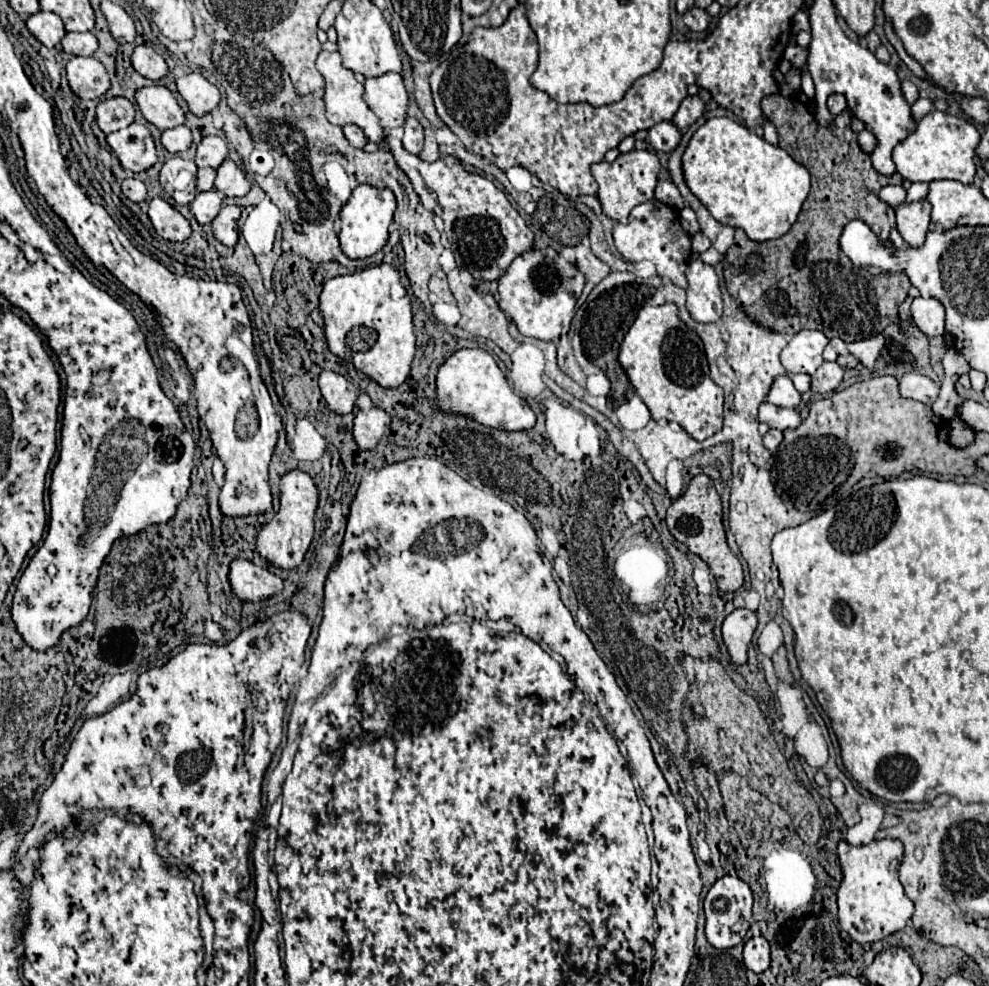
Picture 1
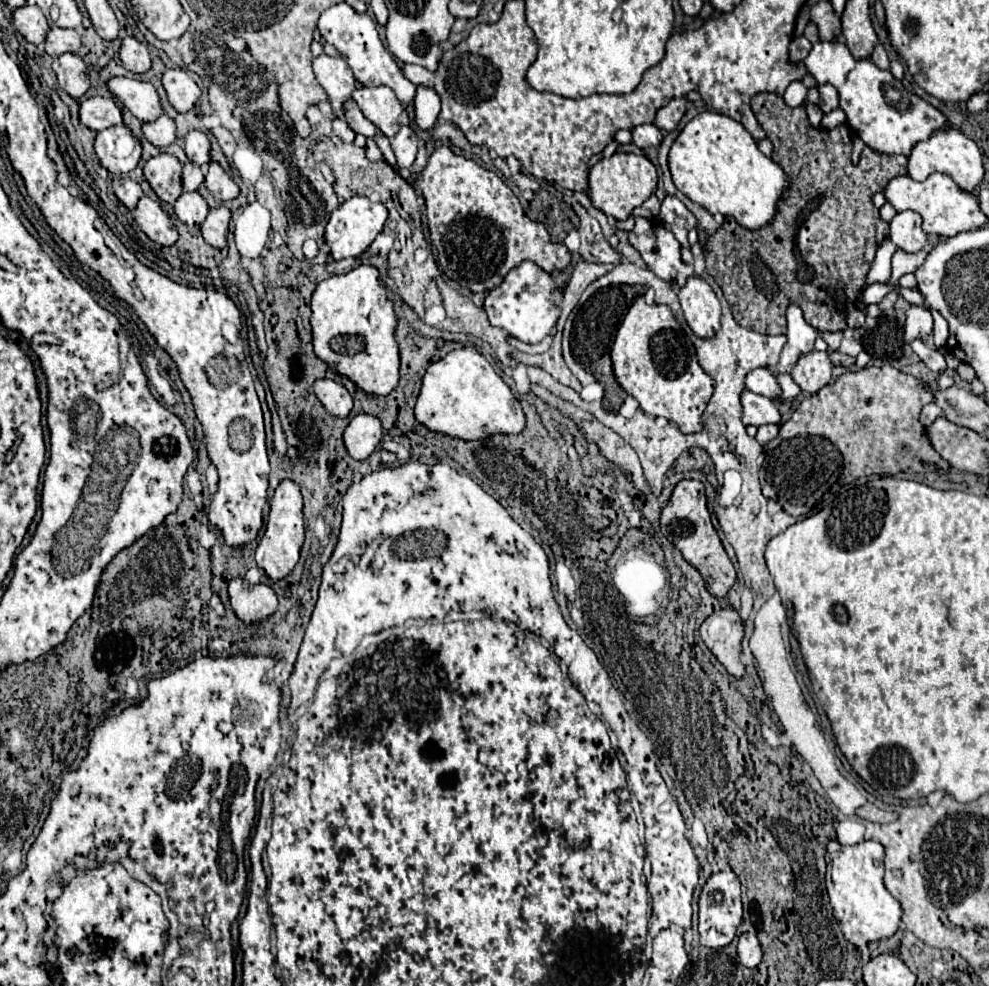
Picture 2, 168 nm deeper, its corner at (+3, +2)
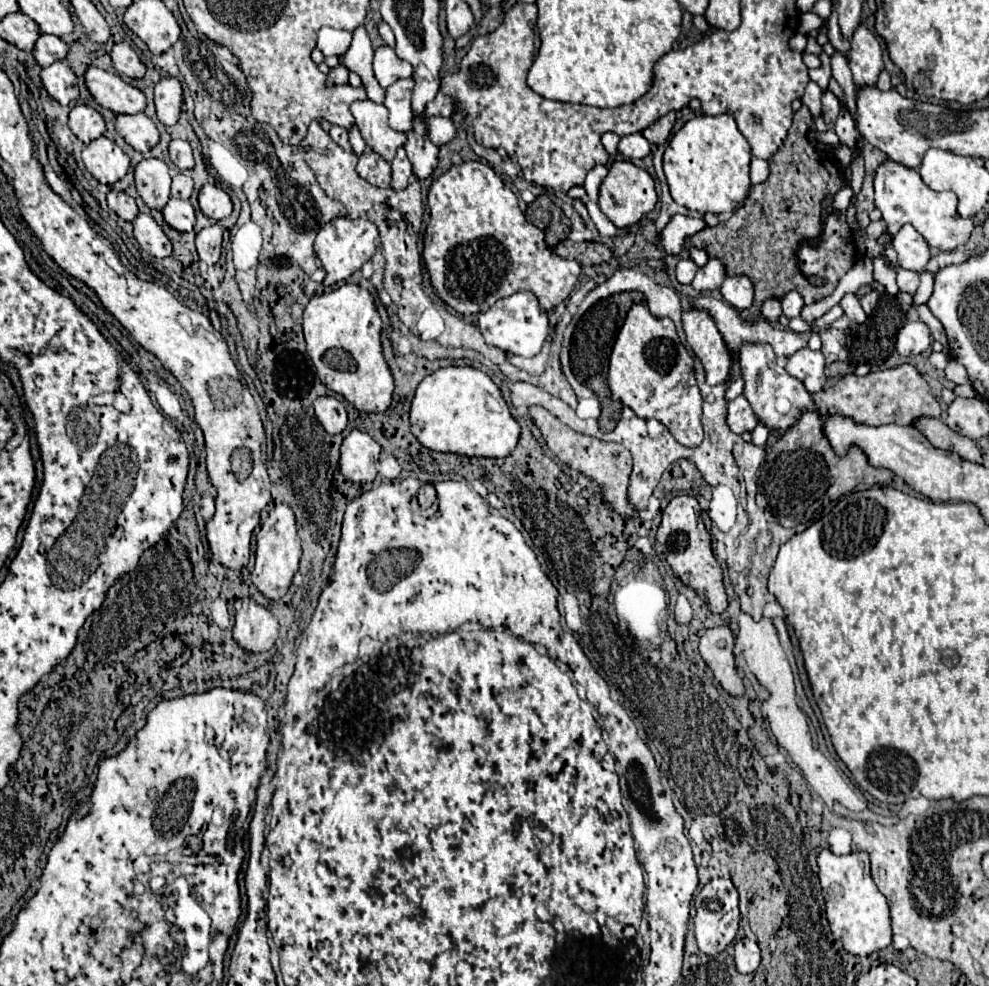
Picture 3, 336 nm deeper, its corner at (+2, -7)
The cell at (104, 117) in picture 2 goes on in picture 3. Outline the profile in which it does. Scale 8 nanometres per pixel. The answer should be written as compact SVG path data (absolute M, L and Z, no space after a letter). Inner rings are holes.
M78 104L70 110L68 126L84 144L90 144L92 140L100 138L106 132L106 122L102 114L84 104Z

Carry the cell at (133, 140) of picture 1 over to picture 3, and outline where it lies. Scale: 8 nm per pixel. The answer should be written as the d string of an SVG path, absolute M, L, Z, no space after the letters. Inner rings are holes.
M100 136L92 140L84 150L82 150L82 160L90 174L100 182L100 184L114 184L120 178L126 176L130 168L130 158L128 154L114 142L108 140L106 136Z

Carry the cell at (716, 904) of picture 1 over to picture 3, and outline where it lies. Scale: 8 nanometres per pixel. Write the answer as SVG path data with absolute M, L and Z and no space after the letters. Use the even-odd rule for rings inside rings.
M714 878L710 880L694 898L696 906L696 918L694 918L694 934L696 942L702 954L716 956L726 950L726 946L732 944L738 924L740 924L740 910L738 910L738 890L732 884L732 880L726 878Z

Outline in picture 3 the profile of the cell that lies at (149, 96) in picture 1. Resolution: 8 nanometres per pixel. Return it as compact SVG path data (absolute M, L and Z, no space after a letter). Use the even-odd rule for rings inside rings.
M90 68L86 72L86 86L102 108L110 108L116 114L138 114L146 108L144 92L126 84L116 74Z

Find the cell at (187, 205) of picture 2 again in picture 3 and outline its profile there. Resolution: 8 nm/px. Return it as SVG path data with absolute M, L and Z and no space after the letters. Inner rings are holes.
M170 198L168 204L162 210L164 220L168 226L172 226L174 230L180 232L192 232L194 224L196 224L196 212L194 206L190 204L190 200L178 200L178 198Z

